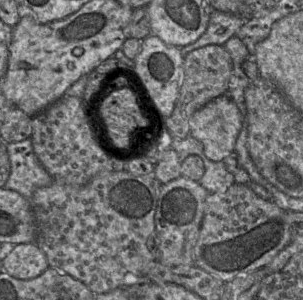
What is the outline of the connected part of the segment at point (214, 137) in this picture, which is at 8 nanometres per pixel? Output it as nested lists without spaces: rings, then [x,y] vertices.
[[[221,95],[197,110],[189,126],[190,135],[202,144],[205,155],[219,162],[235,151],[241,113],[230,97]]]

